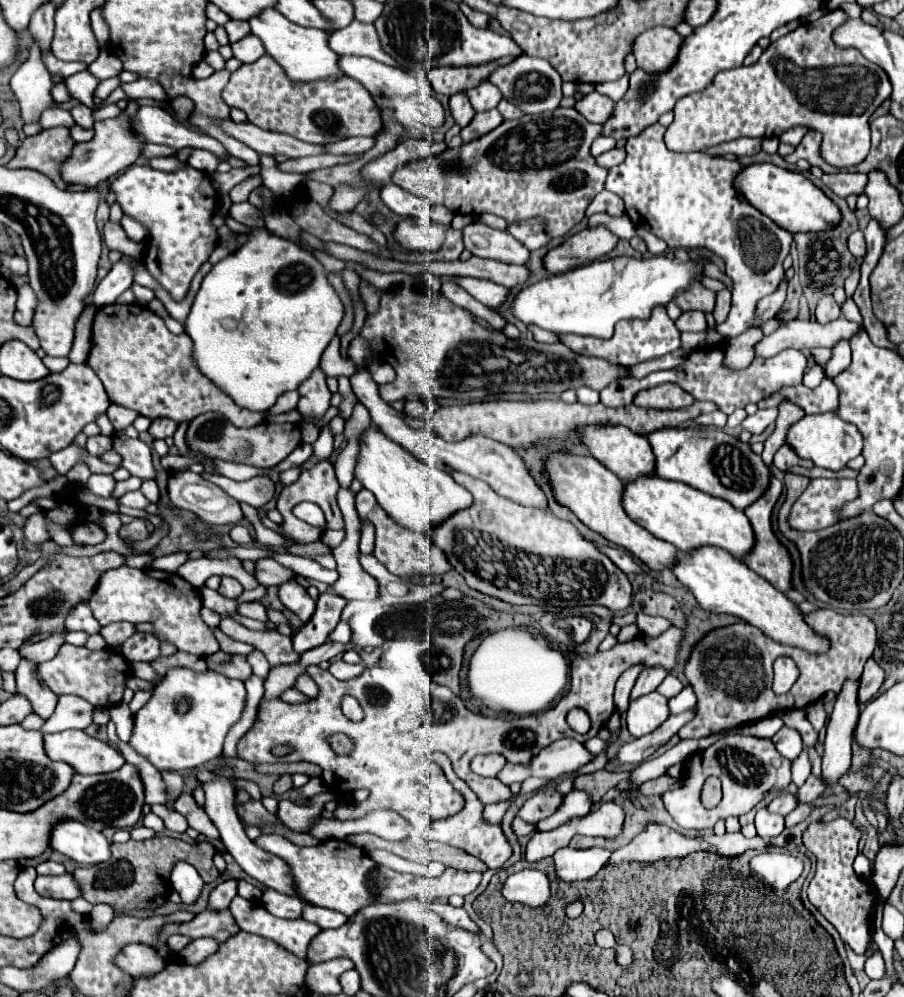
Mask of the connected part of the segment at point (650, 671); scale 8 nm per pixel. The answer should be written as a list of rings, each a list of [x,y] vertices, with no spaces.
[[[653,665],[653,667],[643,669],[641,675],[637,677],[637,683],[635,683],[633,691],[631,691],[631,699],[655,691],[657,685],[665,679],[665,675],[667,675],[667,671],[665,671],[665,667],[661,667],[661,665]]]

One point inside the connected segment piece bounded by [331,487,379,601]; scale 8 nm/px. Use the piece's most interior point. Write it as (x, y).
(353, 583)

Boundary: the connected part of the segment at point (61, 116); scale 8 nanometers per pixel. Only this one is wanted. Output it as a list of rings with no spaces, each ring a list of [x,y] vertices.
[[[47,109],[43,111],[39,125],[41,129],[49,129],[49,127],[69,127],[71,129],[75,127],[75,121],[67,109]]]

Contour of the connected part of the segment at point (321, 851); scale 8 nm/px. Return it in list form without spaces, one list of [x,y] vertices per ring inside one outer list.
[[[273,833],[273,835],[261,835],[259,839],[255,839],[255,845],[265,849],[267,853],[281,857],[289,865],[295,891],[305,901],[309,901],[311,905],[341,911],[347,917],[357,913],[361,907],[377,903],[377,901],[397,903],[403,899],[419,899],[421,903],[427,903],[433,899],[443,899],[452,895],[465,897],[477,889],[477,873],[455,871],[453,867],[447,867],[445,873],[435,879],[405,875],[405,873],[377,864],[359,847],[353,847],[337,839],[327,839],[325,843],[313,845],[313,847],[299,847],[287,841],[285,837]]]

